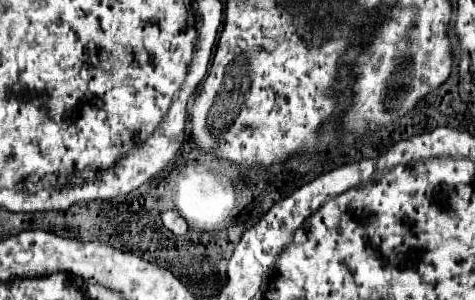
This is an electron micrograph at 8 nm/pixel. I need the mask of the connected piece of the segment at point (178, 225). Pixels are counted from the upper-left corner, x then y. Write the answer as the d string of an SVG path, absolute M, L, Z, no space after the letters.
M176 210L162 212L162 222L164 222L164 226L166 226L170 232L174 232L176 236L182 236L182 234L188 232L188 224L186 224L186 220L184 220Z

